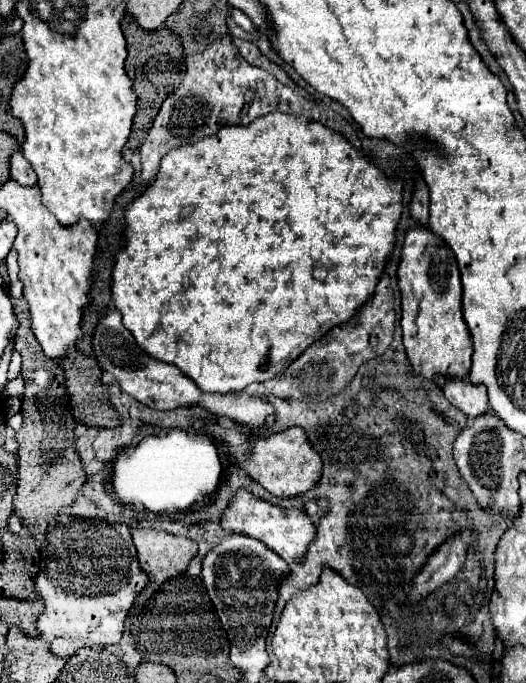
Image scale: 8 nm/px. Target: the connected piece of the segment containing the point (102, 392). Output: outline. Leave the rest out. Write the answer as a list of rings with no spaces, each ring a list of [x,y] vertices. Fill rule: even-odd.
[[[70,348],[68,358],[58,360],[58,364],[66,372],[66,390],[70,394],[70,404],[72,404],[76,422],[84,424],[84,426],[96,426],[96,428],[120,426],[120,416],[110,402],[108,388],[104,388],[104,384],[102,384],[102,368],[98,366],[98,362],[94,358],[82,356],[76,348]]]

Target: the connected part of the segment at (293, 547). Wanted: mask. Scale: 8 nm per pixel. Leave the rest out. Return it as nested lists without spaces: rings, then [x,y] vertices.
[[[244,488],[238,490],[238,494],[232,498],[220,524],[222,524],[222,528],[226,528],[230,532],[246,534],[246,536],[252,536],[252,538],[264,542],[270,550],[274,550],[288,564],[300,562],[300,558],[304,558],[304,554],[308,552],[310,542],[316,538],[316,526],[306,512],[296,510],[296,508],[282,512],[278,506],[256,498],[254,494],[246,492]]]

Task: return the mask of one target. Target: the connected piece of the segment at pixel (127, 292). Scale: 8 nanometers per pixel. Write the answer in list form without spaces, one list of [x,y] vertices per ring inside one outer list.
[[[272,112],[272,114],[266,114],[264,118],[256,118],[252,120],[248,126],[224,126],[222,130],[218,130],[214,136],[208,136],[200,142],[194,142],[194,144],[188,144],[188,146],[178,146],[176,150],[170,150],[164,158],[162,158],[162,166],[160,166],[160,172],[156,176],[156,180],[148,186],[148,190],[136,198],[128,208],[126,208],[126,248],[122,252],[118,252],[116,256],[116,266],[114,266],[114,272],[112,272],[112,300],[114,300],[114,306],[122,312],[122,318],[124,318],[124,326],[132,332],[132,336],[136,338],[138,346],[148,352],[152,358],[156,360],[162,360],[162,362],[168,362],[168,364],[174,364],[178,366],[188,378],[192,378],[200,390],[204,392],[234,392],[234,390],[244,390],[248,384],[252,382],[266,382],[266,380],[272,380],[276,376],[280,376],[288,366],[290,362],[294,362],[308,346],[312,346],[312,342],[320,340],[328,330],[332,330],[334,326],[338,324],[344,324],[348,322],[350,318],[354,318],[360,310],[360,306],[364,306],[364,302],[368,298],[372,298],[374,294],[374,288],[376,288],[376,282],[380,280],[380,274],[384,272],[388,260],[392,258],[392,250],[394,250],[394,244],[396,244],[396,226],[398,226],[398,220],[400,220],[400,214],[402,214],[402,190],[404,190],[404,184],[400,180],[392,180],[388,176],[384,176],[384,170],[380,166],[376,166],[374,162],[370,162],[360,150],[356,150],[342,134],[338,132],[328,132],[326,126],[322,126],[320,122],[314,122],[306,116],[294,116],[294,114],[284,114],[284,112]]]

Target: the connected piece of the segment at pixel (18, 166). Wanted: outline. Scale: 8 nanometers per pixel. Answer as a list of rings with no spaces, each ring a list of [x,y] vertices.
[[[22,152],[14,154],[10,162],[12,162],[12,170],[10,170],[12,180],[16,180],[22,186],[36,186],[36,172],[26,162],[26,158],[22,156]]]

